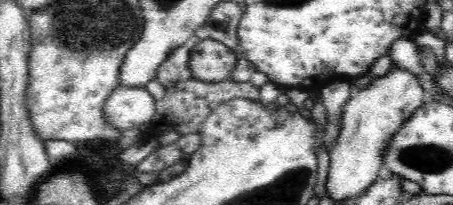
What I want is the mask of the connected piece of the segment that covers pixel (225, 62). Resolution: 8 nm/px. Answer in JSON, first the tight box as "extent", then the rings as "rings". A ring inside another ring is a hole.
{"extent":[188,38,238,82],"rings":[[[206,38],[191,49],[188,68],[195,80],[219,82],[230,78],[238,60],[235,50]]]}

